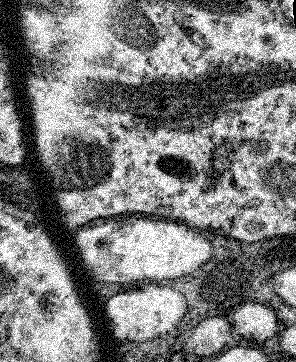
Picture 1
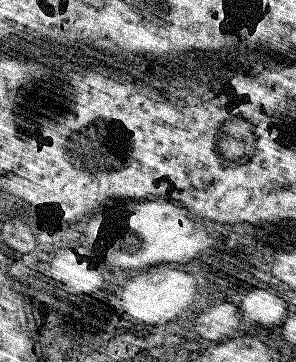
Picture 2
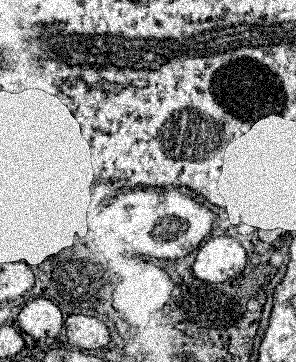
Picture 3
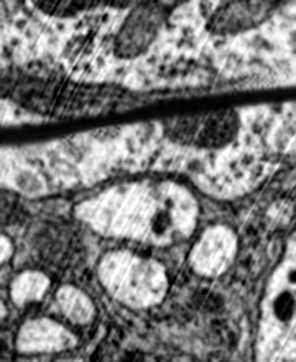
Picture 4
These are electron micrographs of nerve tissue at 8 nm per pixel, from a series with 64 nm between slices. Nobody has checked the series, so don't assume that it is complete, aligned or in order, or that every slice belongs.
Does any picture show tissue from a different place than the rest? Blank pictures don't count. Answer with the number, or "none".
none

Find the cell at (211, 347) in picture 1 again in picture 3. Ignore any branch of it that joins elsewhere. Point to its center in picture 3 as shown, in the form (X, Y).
(89, 334)

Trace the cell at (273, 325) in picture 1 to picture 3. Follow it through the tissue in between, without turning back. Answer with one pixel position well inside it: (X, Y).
(41, 319)

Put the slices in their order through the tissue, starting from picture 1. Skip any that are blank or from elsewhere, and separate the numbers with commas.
1, 4, 2, 3

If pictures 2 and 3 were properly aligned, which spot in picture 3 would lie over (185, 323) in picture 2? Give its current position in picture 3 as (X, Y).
(116, 333)

